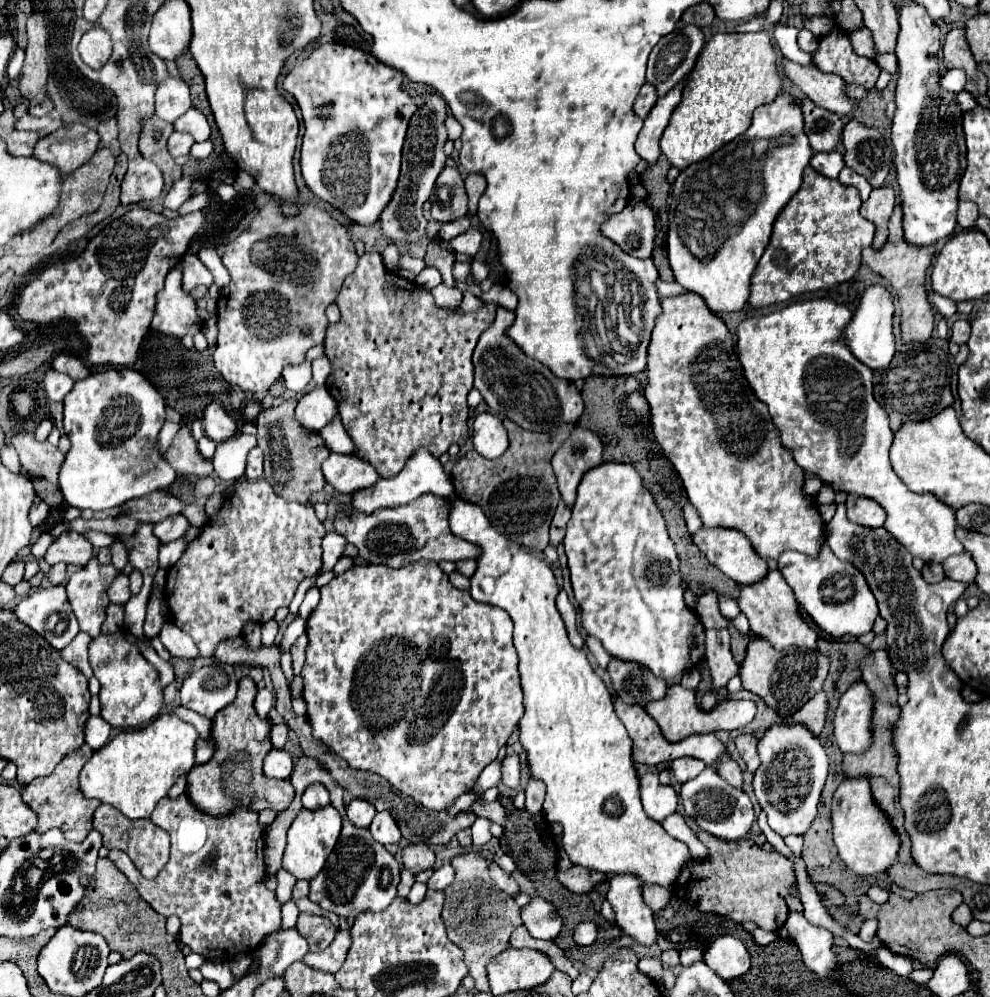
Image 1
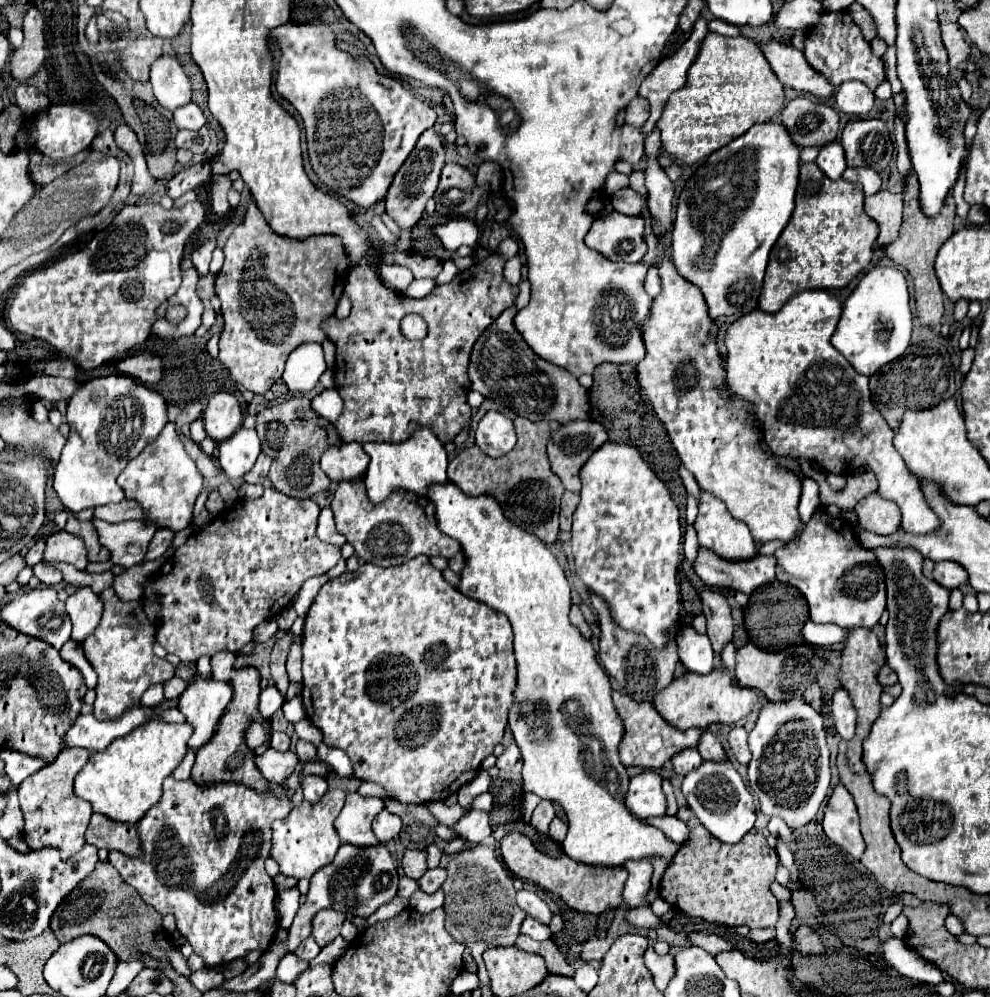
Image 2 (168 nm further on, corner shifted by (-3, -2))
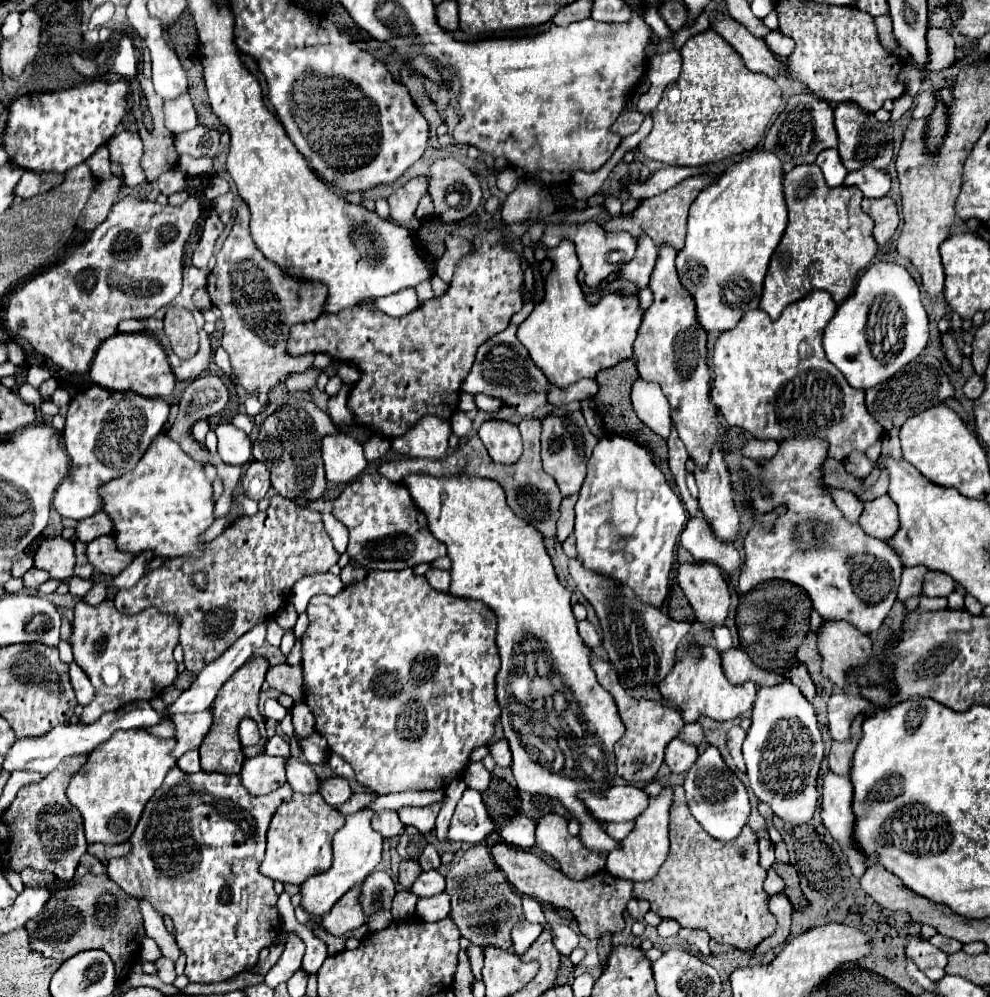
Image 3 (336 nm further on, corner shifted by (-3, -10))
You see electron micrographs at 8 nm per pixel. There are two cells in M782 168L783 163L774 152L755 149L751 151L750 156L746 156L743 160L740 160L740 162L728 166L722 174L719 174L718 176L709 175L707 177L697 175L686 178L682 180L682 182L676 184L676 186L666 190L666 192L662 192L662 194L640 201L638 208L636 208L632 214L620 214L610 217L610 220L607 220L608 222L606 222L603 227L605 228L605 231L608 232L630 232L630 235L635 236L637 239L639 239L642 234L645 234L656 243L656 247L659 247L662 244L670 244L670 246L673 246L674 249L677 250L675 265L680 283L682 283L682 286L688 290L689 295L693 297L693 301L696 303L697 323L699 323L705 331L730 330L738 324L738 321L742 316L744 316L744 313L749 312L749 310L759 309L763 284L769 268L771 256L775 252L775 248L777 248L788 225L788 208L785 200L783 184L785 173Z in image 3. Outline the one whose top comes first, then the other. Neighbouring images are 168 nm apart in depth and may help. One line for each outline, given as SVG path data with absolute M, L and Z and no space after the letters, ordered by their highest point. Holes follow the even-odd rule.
M755 149L751 151L750 156L746 156L743 160L740 160L740 162L728 166L722 174L716 176L713 183L710 183L709 186L706 186L706 188L702 189L701 192L696 195L696 199L693 200L689 208L684 246L681 250L677 251L675 265L680 283L682 283L682 286L688 290L689 295L693 297L693 301L696 303L697 323L699 323L705 331L730 330L738 324L738 321L744 316L744 313L749 312L749 310L759 309L763 284L769 268L771 256L775 252L775 248L777 248L788 225L788 208L785 200L783 184L785 173L782 168L783 163L774 152Z
M697 175L686 178L676 186L666 190L666 192L662 192L662 194L640 201L638 208L632 214L620 214L610 217L610 220L607 220L608 222L603 227L608 232L630 232L630 235L635 236L637 239L645 234L656 243L656 247L662 244L670 244L679 251L684 246L689 208L693 200L696 199L696 195L706 186L709 186L710 183L713 183L715 179L715 175L707 177Z

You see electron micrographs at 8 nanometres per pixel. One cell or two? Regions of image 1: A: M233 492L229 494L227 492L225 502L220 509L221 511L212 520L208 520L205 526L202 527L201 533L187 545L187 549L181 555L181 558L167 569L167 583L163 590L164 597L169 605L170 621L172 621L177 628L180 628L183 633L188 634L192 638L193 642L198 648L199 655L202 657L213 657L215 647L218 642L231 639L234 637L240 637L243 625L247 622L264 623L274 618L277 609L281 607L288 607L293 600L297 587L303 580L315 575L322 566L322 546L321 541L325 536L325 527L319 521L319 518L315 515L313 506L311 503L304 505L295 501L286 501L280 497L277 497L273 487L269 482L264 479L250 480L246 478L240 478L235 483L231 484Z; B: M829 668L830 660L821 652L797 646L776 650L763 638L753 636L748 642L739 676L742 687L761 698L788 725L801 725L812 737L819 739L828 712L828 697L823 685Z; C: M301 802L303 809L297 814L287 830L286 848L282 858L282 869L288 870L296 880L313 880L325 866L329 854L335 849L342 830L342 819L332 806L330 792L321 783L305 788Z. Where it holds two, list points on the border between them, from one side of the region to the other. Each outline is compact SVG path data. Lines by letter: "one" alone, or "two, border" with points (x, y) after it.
A: one
B: two, border (822, 691), (815, 693), (785, 720)
C: two, border (331, 805), (318, 809), (303, 809)

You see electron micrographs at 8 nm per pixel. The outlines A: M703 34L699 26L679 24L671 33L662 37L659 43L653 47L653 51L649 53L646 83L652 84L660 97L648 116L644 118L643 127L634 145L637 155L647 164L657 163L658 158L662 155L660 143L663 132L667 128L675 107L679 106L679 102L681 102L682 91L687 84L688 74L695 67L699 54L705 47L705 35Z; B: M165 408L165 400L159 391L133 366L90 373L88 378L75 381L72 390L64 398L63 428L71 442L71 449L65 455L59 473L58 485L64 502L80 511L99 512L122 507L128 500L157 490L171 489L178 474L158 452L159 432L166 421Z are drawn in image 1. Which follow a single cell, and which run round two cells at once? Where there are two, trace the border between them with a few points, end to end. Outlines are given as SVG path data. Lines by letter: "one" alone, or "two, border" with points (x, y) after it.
A: two, border (687, 77), (678, 81), (660, 97)
B: one

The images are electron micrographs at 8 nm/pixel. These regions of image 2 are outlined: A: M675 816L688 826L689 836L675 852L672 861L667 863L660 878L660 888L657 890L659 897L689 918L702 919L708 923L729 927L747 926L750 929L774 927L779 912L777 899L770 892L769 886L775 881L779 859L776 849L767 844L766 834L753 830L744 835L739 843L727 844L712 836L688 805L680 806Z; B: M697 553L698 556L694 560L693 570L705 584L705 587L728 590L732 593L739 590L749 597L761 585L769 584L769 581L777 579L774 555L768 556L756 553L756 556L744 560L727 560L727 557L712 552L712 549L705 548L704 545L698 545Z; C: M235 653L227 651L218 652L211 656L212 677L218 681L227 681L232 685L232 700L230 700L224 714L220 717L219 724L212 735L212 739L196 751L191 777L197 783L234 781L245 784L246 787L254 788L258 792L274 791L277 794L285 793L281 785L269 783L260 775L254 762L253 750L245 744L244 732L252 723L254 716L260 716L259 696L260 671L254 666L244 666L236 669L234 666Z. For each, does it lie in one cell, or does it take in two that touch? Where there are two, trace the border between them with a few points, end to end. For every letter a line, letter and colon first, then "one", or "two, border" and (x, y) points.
A: one
B: one
C: one

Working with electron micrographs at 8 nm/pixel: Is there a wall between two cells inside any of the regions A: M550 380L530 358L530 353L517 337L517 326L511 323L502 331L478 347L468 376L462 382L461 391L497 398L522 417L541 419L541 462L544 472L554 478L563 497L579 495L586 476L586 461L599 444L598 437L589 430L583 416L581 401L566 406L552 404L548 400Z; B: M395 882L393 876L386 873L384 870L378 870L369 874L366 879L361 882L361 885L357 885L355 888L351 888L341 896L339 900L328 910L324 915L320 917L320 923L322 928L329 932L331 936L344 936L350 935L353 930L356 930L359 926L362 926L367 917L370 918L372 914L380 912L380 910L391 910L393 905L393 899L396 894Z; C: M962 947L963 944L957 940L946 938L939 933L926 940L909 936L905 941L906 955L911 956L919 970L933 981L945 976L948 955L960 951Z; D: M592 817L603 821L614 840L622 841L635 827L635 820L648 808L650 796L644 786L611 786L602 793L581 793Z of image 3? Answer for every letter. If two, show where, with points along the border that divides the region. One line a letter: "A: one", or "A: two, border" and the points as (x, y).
A: two, border (581, 412), (575, 410), (563, 415), (546, 414), (541, 419)
B: two, border (361, 885), (358, 894), (358, 904), (367, 916)
C: two, border (926, 940), (937, 947), (947, 955)
D: two, border (634, 820), (607, 821), (604, 824)

